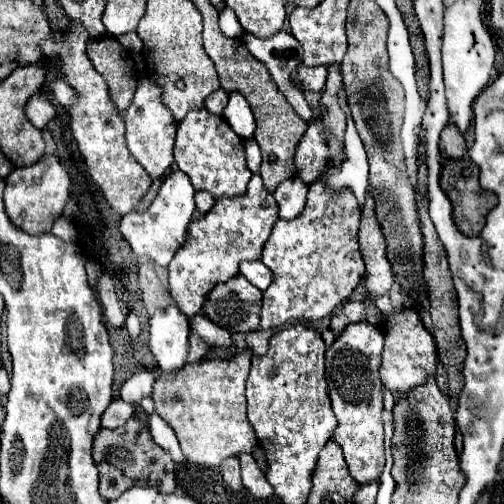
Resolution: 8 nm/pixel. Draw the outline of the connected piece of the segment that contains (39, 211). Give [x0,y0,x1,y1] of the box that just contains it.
[5,156,69,236]

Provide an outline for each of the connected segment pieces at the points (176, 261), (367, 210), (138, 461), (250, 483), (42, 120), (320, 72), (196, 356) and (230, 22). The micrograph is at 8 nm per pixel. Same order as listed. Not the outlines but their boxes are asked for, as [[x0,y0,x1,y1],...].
[[169,174,277,318],[359,194,393,298],[93,416,177,500],[239,452,273,498],[25,92,55,129],[297,66,327,92],[189,332,213,364],[219,8,243,38]]

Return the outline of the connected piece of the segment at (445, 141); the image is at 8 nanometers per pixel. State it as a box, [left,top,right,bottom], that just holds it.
[439,124,467,158]

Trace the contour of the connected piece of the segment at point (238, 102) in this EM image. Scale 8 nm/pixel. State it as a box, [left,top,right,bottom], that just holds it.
[223,92,255,138]

